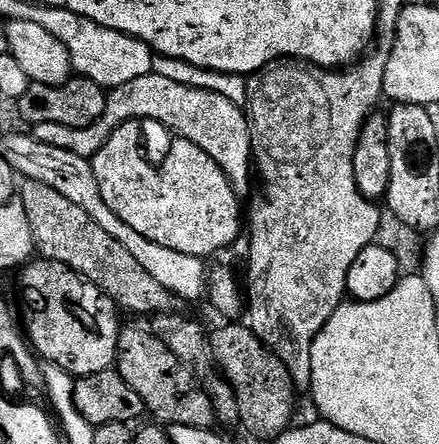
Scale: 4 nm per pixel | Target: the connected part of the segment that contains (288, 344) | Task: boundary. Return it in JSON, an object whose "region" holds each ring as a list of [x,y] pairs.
{"region":[[[387,45],[369,49],[367,53],[363,55],[355,64],[349,65],[347,68],[325,68],[323,66],[313,66],[311,62],[305,62],[303,60],[281,60],[278,62],[272,62],[268,66],[265,66],[262,70],[257,70],[255,74],[251,75],[247,79],[248,83],[248,104],[246,107],[246,113],[248,115],[248,127],[252,133],[252,160],[254,163],[255,173],[264,181],[264,199],[261,202],[256,202],[252,206],[252,239],[248,242],[248,286],[246,282],[246,325],[252,329],[254,336],[258,336],[258,340],[262,340],[262,344],[268,350],[274,352],[274,356],[278,356],[278,360],[282,360],[282,364],[286,364],[286,368],[290,372],[292,377],[292,383],[296,385],[297,391],[304,392],[312,385],[312,369],[310,368],[310,348],[314,344],[314,340],[318,336],[318,332],[322,332],[322,328],[326,328],[326,324],[330,320],[330,316],[334,316],[334,312],[345,301],[348,294],[348,273],[350,272],[350,264],[354,264],[354,260],[358,260],[358,256],[368,246],[373,245],[377,241],[376,233],[380,230],[380,210],[375,201],[366,196],[362,196],[362,192],[358,192],[358,184],[354,184],[354,148],[358,144],[358,136],[360,135],[360,129],[365,120],[372,115],[377,109],[376,106],[379,102],[382,102],[382,95],[384,93],[384,69],[388,63],[388,51]]]}

